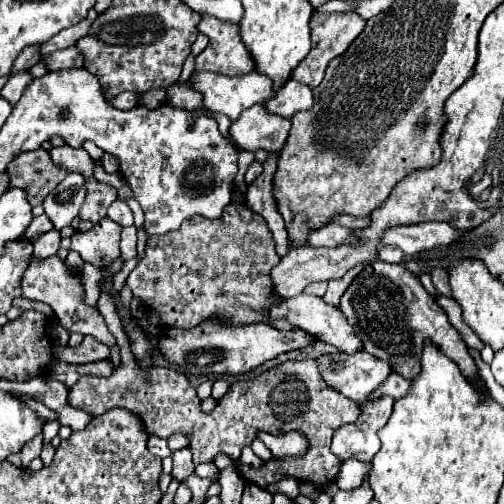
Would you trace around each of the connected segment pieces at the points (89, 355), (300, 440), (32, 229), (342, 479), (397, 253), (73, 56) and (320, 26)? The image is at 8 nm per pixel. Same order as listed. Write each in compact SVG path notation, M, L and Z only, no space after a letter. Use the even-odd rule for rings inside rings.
M90 335L84 336L84 342L76 348L72 346L52 346L52 354L56 360L70 362L70 364L82 364L82 362L96 362L104 360L108 356L110 348L98 342L96 338Z
M260 432L258 440L262 440L272 450L272 454L280 456L280 458L300 456L300 454L304 454L304 450L308 450L308 440L300 432L288 432L282 436L272 436L268 432Z
M42 214L42 216L38 216L38 218L34 218L32 220L32 224L28 226L28 230L26 230L26 236L32 240L32 238L36 238L38 234L44 234L44 232L48 232L48 230L52 230L54 226L52 226L52 220L46 216L46 214Z
M350 458L350 460L344 462L342 468L340 468L340 474L338 474L338 478L336 478L338 488L340 488L340 490L352 490L352 488L360 486L360 484L364 482L364 478L370 474L370 468L372 468L370 462L364 464L364 462L360 462L360 460Z
M384 246L384 248L380 248L378 258L384 260L384 262L396 262L396 264L400 264L404 260L404 252L400 248L396 248L396 246Z
M64 48L64 50L56 50L52 54L44 54L42 62L46 64L48 70L64 70L64 68L80 68L84 58L76 48Z
M314 12L312 20L310 20L312 50L296 66L296 70L292 70L290 78L296 80L296 82L304 82L310 88L318 86L322 82L322 78L324 78L324 70L326 70L328 62L332 58L336 58L338 54L342 54L342 52L348 50L348 46L352 44L352 40L364 30L364 24L366 24L366 20L360 14L356 14L356 12L332 12L332 14L318 14L318 12Z

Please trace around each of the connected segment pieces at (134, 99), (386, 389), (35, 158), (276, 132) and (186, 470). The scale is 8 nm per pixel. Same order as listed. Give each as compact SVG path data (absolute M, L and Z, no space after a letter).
M126 92L126 94L118 94L116 98L108 100L114 108L122 108L122 110L130 110L138 104L138 96L134 92Z
M392 372L392 374L386 378L386 382L380 384L380 390L376 390L376 392L372 394L372 400L380 398L380 396L402 398L402 396L408 392L408 386L410 386L410 382L408 382L406 378L400 378L400 374L394 374L394 372Z
M38 148L32 152L18 154L8 164L10 186L24 188L28 192L28 202L32 206L42 204L44 198L58 186L60 180L66 178L68 172L54 166L48 150Z
M252 106L230 126L230 136L242 150L280 152L290 132L290 120L268 114L264 106Z
M186 448L186 450L176 450L172 454L172 460L174 460L174 470L172 470L172 476L176 480L184 480L186 476L190 476L194 472L194 464L192 464L192 452Z

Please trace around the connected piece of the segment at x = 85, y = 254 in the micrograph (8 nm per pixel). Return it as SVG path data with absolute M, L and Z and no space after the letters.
M110 218L100 220L88 232L74 232L72 250L76 250L82 260L102 268L120 256L120 230L122 226L112 222Z

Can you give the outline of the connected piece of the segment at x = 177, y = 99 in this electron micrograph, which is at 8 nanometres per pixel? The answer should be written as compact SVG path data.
M174 82L168 90L166 90L166 102L176 106L176 108L184 108L184 110L196 110L202 108L202 94L196 92L194 88L190 88L188 82Z

